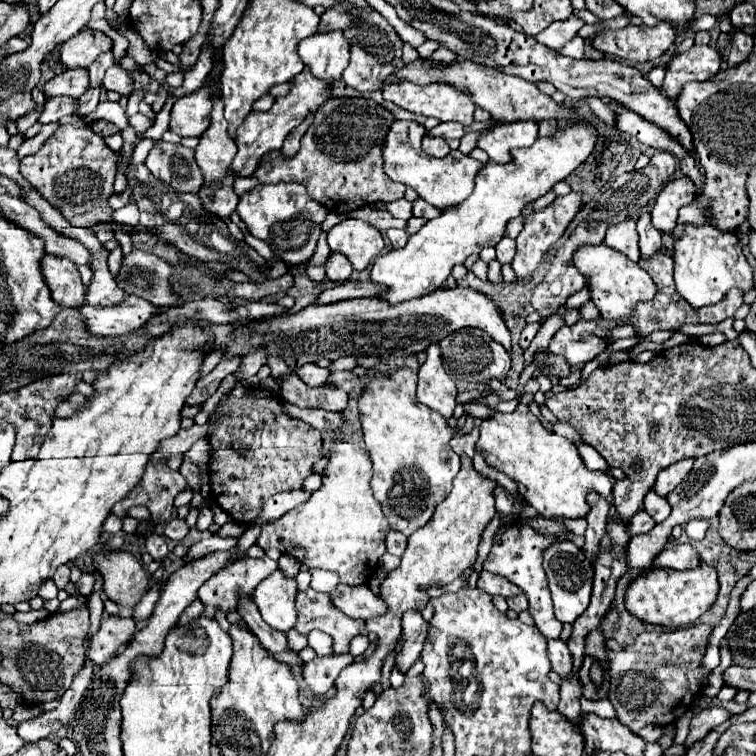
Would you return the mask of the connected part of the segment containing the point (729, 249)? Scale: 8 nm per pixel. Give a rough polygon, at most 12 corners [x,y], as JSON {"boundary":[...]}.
{"boundary":[[687,226],[675,242],[675,286],[693,306],[749,292],[737,234]]}

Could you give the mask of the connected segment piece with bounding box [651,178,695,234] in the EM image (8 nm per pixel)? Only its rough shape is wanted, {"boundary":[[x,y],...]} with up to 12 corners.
{"boundary":[[689,178],[671,180],[651,210],[653,226],[671,232],[681,206],[695,198]]}

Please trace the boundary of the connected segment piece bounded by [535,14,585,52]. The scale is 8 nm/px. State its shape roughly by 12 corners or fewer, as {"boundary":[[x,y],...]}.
{"boundary":[[579,16],[553,22],[535,40],[559,52],[585,22]]}

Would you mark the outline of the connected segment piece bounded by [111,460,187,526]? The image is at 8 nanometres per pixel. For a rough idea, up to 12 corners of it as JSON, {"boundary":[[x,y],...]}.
{"boundary":[[149,460],[139,486],[111,510],[123,520],[131,506],[149,508],[159,526],[187,480]]}

